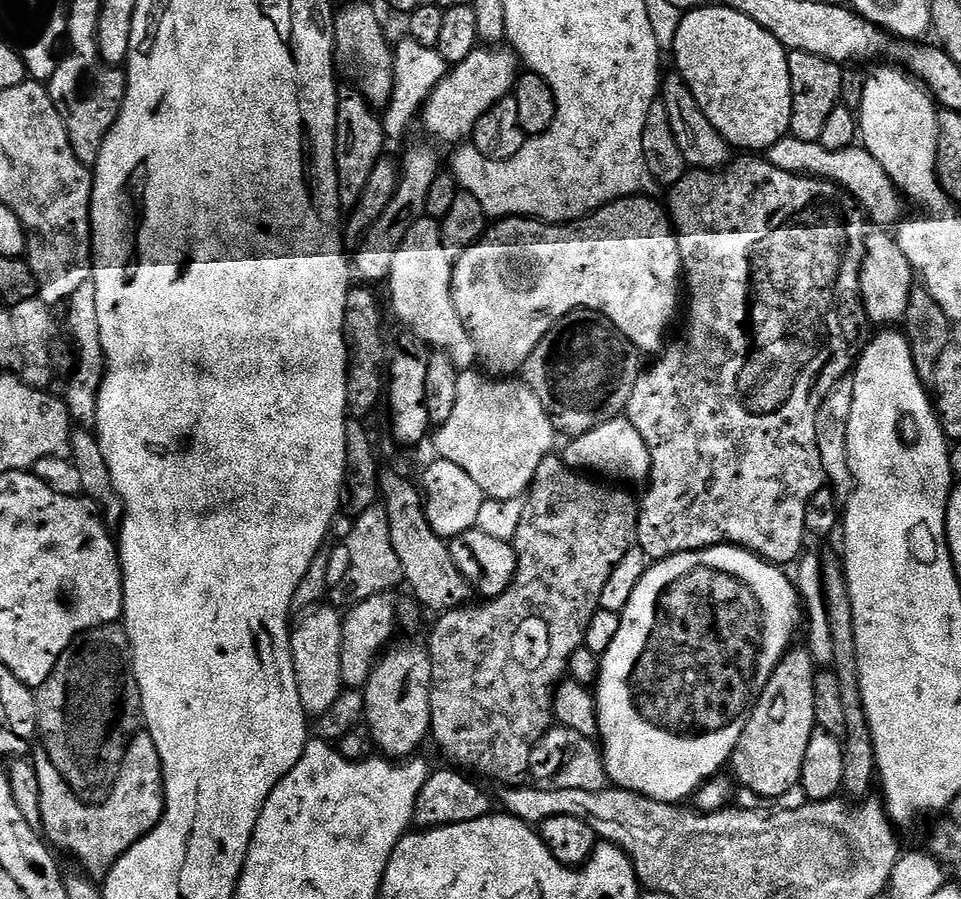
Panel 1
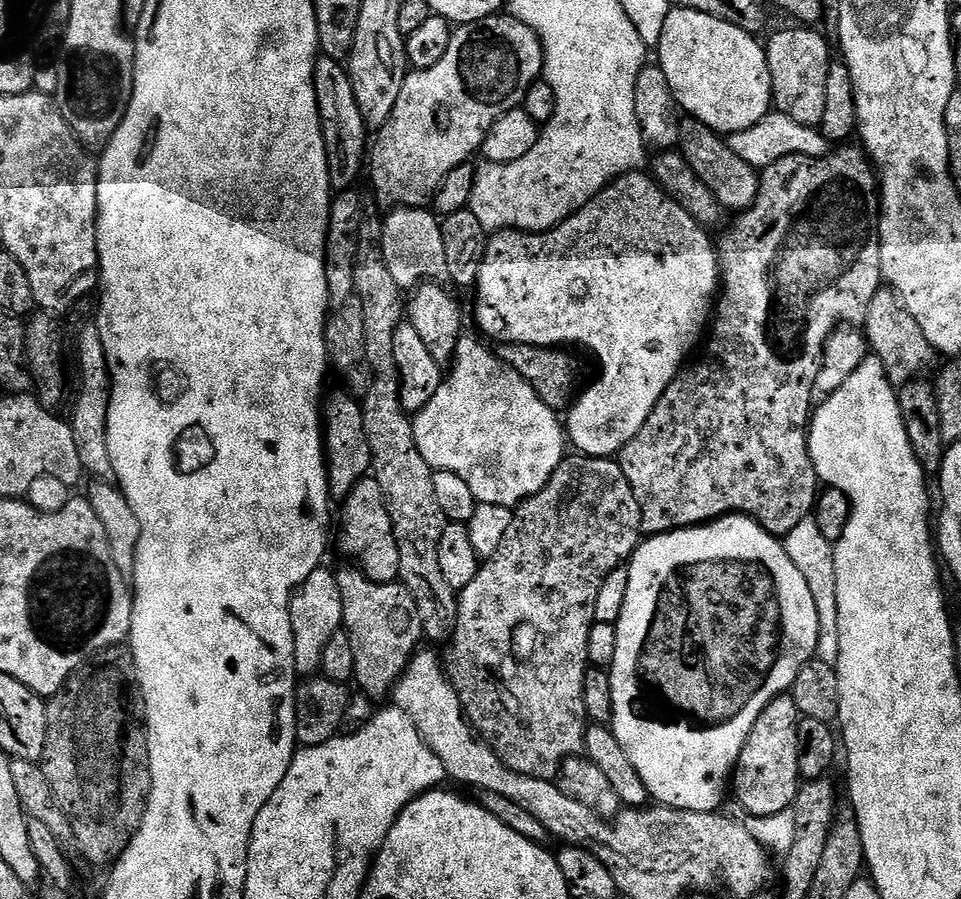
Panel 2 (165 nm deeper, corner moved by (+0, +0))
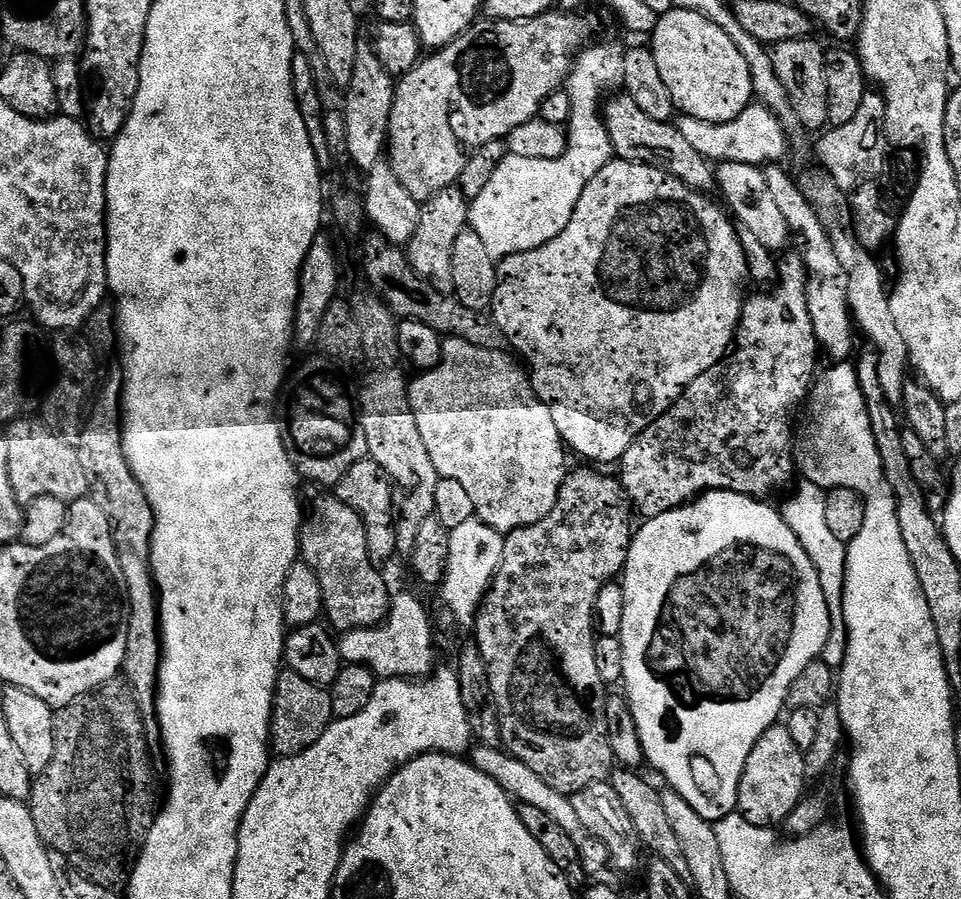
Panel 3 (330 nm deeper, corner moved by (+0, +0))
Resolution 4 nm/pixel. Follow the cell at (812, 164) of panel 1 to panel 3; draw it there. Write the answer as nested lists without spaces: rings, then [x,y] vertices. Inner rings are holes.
[[[759,102],[749,104],[738,118],[730,122],[715,124],[714,122],[702,122],[693,116],[681,115],[674,124],[678,131],[711,162],[746,162],[747,164],[759,164],[772,166],[788,152],[788,136],[783,124],[771,110]]]

